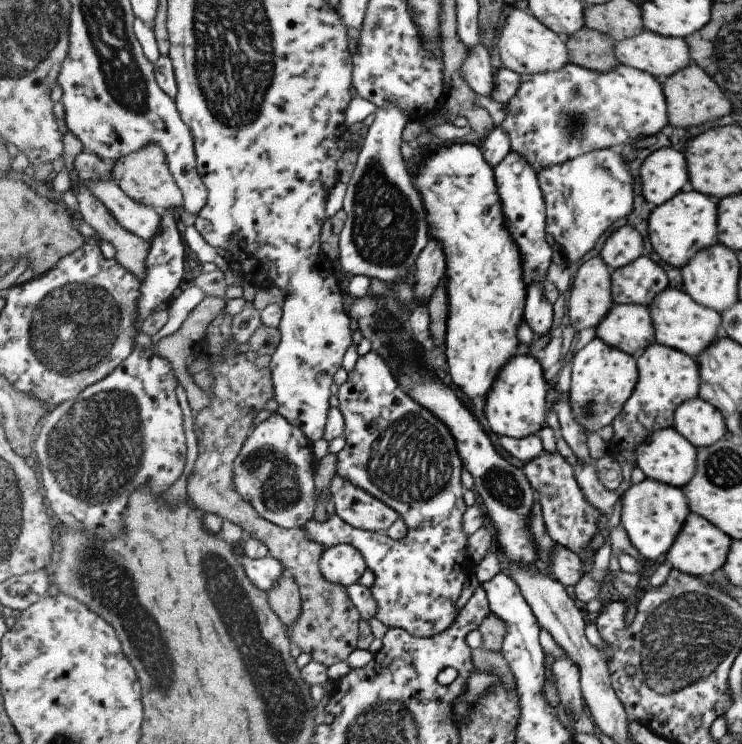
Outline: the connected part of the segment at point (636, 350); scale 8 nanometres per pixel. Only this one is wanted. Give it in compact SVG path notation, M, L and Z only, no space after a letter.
M613 304L610 313L595 328L595 336L635 358L656 342L656 327L649 307Z

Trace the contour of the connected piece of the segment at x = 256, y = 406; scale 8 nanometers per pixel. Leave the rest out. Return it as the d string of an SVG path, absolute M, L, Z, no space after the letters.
M221 313L209 325L208 334L205 336L209 362L214 365L207 370L214 377L211 384L213 393L209 393L210 405L198 412L194 418L199 453L194 472L187 483L188 500L203 512L219 514L225 520L235 522L249 533L250 538L263 542L269 548L270 556L282 561L287 572L295 577L301 594L301 614L293 624L286 626L286 633L293 645L312 656L311 661L323 663L329 668L345 662L357 650L362 616L351 600L347 588L333 584L323 576L319 562L326 550L324 546L311 540L303 527L286 529L269 522L237 492L235 462L245 441L251 436L251 430L254 430L253 420L265 408L265 404L274 398L274 382L269 366L255 368L253 363L247 361L244 353L221 358L223 342L235 340L232 322L231 314Z

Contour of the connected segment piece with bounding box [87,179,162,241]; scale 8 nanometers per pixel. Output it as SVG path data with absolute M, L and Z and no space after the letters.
M115 179L87 182L91 192L111 211L127 230L152 241L159 232L162 212L134 201Z

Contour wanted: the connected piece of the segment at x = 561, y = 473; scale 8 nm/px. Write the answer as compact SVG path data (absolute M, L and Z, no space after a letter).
M547 451L547 452L544 452L543 454L541 454L541 456L534 458L532 461L525 463L523 465L523 469L524 469L524 473L527 475L527 478L529 479L529 482L533 485L533 488L537 492L537 498L539 499L539 502L541 503L541 506L543 509L543 514L544 514L543 518L546 520L546 527L548 528L549 534L553 537L553 540L556 540L558 542L559 546L564 545L568 549L572 549L573 552L576 552L584 560L585 564L589 564L588 565L588 568L589 568L590 563L591 563L591 558L595 554L595 551L593 551L591 548L590 542L592 541L594 534L597 531L601 531L599 529L599 526L597 526L597 522L599 522L599 518L601 518L602 514L600 513L600 510L595 505L590 503L588 501L588 499L585 498L584 490L581 488L581 486L579 486L579 483L576 480L575 468L573 466L571 466L571 464L569 464L569 462L567 462L567 460L565 460L565 458L563 458L563 456L561 456L561 454L559 454L559 452Z

